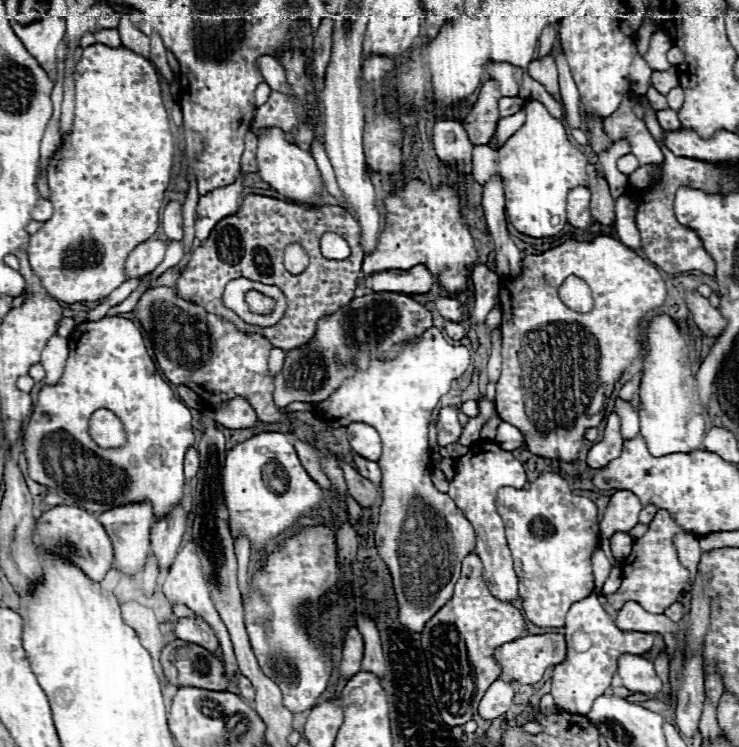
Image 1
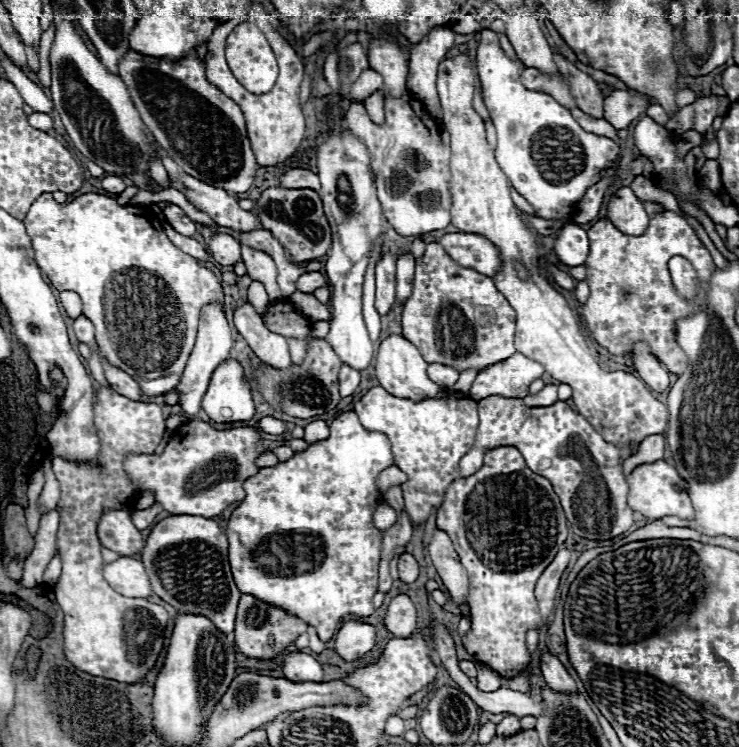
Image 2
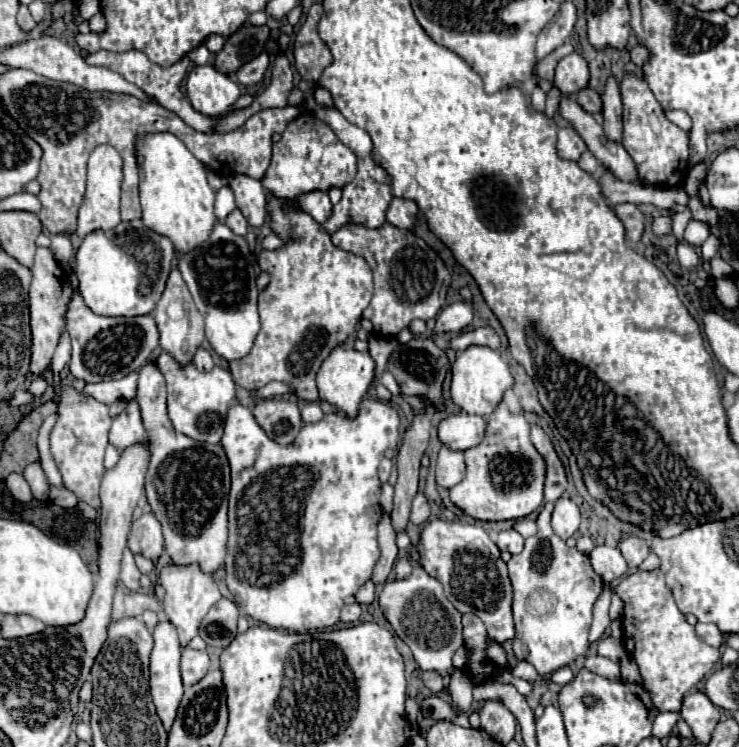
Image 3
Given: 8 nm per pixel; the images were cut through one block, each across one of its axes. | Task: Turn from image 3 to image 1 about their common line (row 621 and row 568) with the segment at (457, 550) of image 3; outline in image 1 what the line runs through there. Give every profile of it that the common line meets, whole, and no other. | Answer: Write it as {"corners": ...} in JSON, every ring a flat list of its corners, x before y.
{"corners":[[480,440,470,446,467,454,456,460,456,476,450,482,448,496,456,502,456,506,464,512,464,516,474,526,476,546,472,554,476,554,482,562,482,578,488,582,490,594,500,602,514,604,514,600,518,598,518,578,512,570,512,554,506,544,502,518,496,514,496,506,494,506,496,492,504,486,514,486,514,488,526,486,526,472,522,464,512,456,512,452,502,450,494,442,482,444]]}

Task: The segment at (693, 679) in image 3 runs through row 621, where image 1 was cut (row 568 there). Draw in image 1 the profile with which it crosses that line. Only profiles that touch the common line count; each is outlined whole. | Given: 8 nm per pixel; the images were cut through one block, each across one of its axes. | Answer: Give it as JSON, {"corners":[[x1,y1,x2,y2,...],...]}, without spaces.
{"corners":[[658,510,656,518,648,526,648,532,638,538,632,546,630,556,622,560,622,586,608,596,612,608,622,608,626,600,638,602,650,614,662,614,668,606,672,606,678,594,690,580,690,572,678,562,676,548,672,544,672,536,682,532,682,528,670,518,666,510]]}

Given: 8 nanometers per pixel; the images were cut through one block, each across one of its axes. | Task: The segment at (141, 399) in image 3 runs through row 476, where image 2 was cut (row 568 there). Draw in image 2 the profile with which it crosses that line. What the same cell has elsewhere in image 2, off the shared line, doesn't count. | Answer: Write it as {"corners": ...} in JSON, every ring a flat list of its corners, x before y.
{"corners":[[188,514,160,520,146,540,142,562,146,566,152,592,164,602,182,614,206,616,224,634,234,630,236,606,242,592,232,580,228,564,228,538,220,530,218,522]]}

